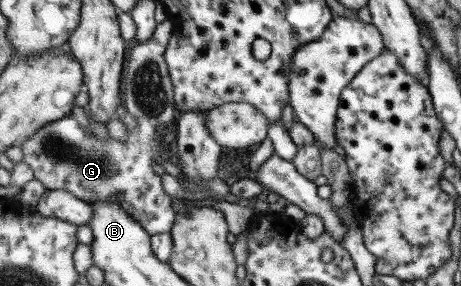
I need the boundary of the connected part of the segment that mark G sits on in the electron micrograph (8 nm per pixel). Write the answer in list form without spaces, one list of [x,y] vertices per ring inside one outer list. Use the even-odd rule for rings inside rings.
[[[165,19],[163,22],[160,22],[157,25],[156,31],[154,32],[154,36],[150,37],[150,40],[146,42],[133,43],[130,51],[130,62],[126,64],[126,70],[124,71],[124,78],[122,81],[126,81],[126,103],[123,104],[126,112],[133,118],[136,123],[135,128],[132,131],[128,131],[127,141],[124,143],[121,142],[120,139],[115,139],[111,137],[109,134],[109,138],[99,139],[93,135],[84,133],[84,129],[80,127],[80,123],[74,119],[74,117],[68,116],[62,120],[58,120],[58,122],[50,122],[48,126],[43,127],[38,130],[38,133],[35,133],[33,137],[27,139],[24,143],[20,144],[24,158],[23,161],[26,162],[34,171],[35,171],[35,179],[38,179],[40,183],[42,183],[47,190],[50,191],[70,191],[70,193],[74,193],[77,198],[86,200],[88,203],[95,202],[96,200],[102,200],[107,202],[114,202],[120,204],[131,216],[134,216],[134,219],[137,219],[145,228],[146,231],[149,232],[151,236],[160,235],[161,233],[171,232],[173,229],[173,225],[175,224],[177,218],[177,211],[173,208],[172,197],[164,191],[164,187],[162,187],[162,177],[160,175],[156,175],[154,173],[154,169],[152,169],[152,163],[154,161],[159,163],[161,159],[168,158],[171,154],[168,151],[167,147],[161,141],[161,131],[168,125],[172,125],[174,123],[174,119],[176,119],[176,103],[175,103],[175,91],[172,77],[170,76],[170,69],[168,68],[168,64],[166,64],[165,54],[169,50],[170,41],[173,39],[173,29],[174,24]]]

